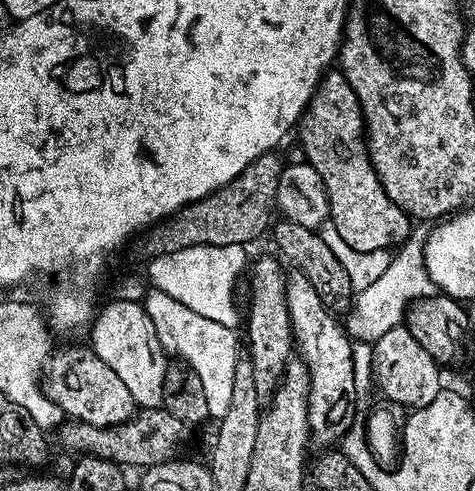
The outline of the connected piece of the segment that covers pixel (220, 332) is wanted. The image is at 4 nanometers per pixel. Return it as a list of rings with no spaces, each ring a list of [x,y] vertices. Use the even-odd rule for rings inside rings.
[[[153,287],[145,292],[142,306],[153,322],[155,333],[158,334],[159,343],[163,345],[165,352],[169,356],[176,355],[187,361],[185,364],[189,370],[199,377],[209,416],[214,419],[225,416],[231,402],[231,390],[234,389],[238,358],[233,330],[218,321],[207,320],[206,317],[191,312],[180,301]]]

